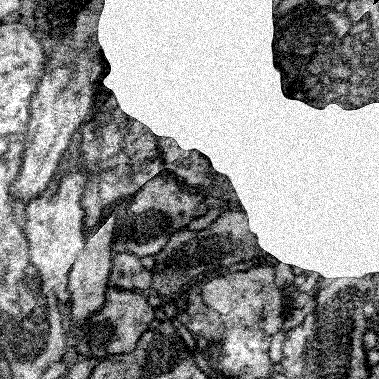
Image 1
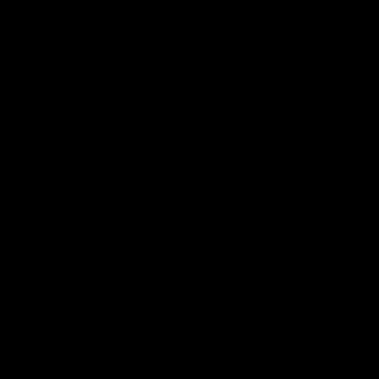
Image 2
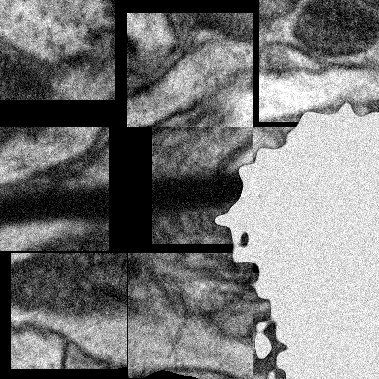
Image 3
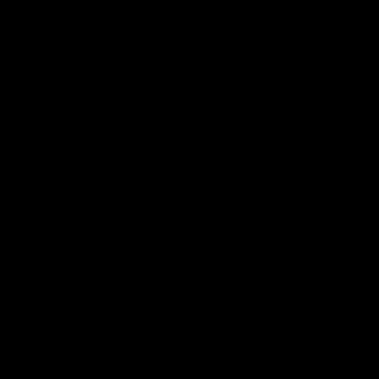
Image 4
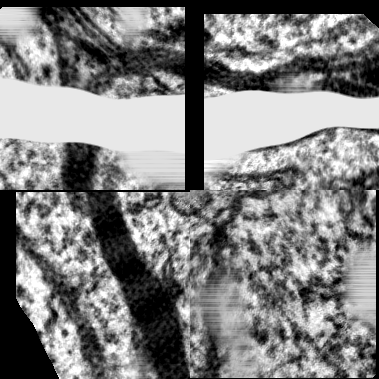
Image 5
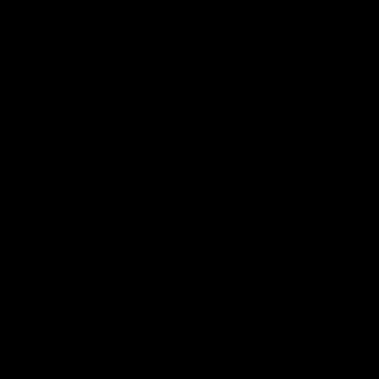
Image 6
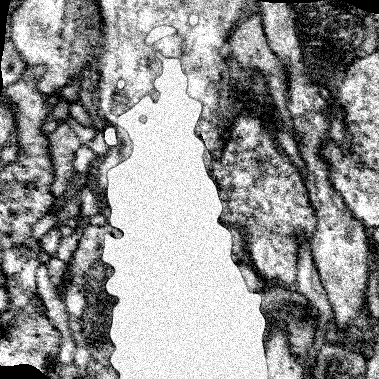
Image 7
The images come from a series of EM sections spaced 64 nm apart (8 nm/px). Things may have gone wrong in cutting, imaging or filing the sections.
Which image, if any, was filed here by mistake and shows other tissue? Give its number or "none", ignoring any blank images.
5

